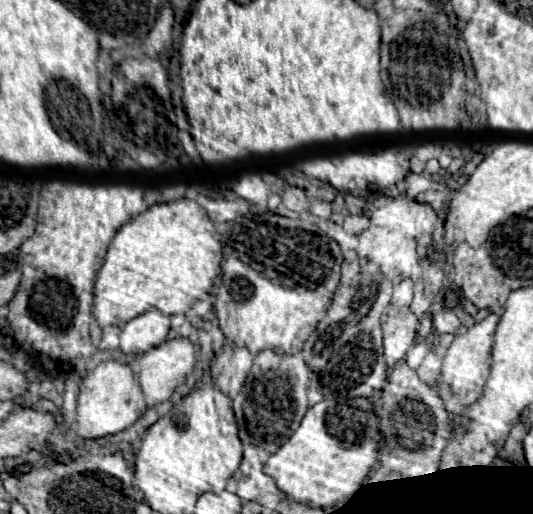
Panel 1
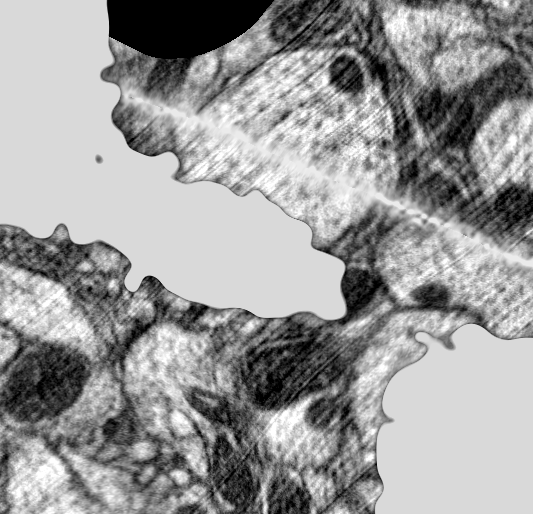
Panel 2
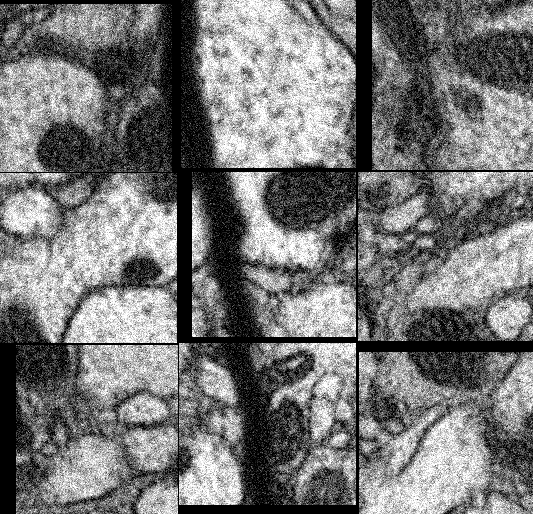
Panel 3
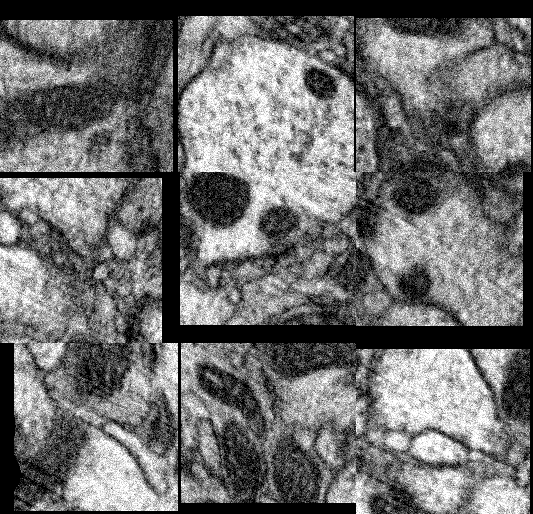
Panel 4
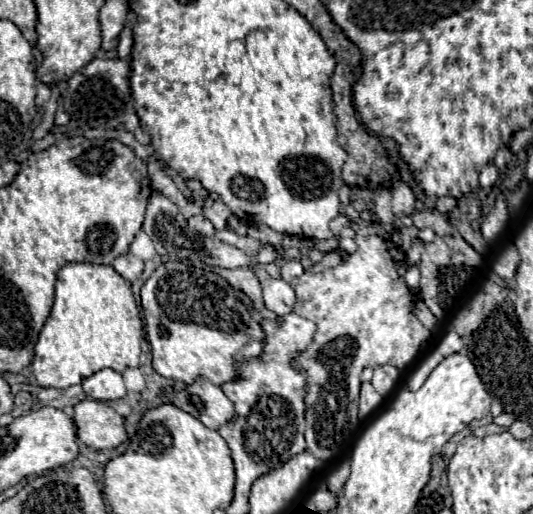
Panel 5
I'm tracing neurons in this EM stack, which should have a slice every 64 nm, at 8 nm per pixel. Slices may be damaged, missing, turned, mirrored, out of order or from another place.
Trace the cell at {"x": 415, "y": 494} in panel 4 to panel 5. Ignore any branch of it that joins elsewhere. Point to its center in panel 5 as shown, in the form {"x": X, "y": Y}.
{"x": 99, "y": 426}

